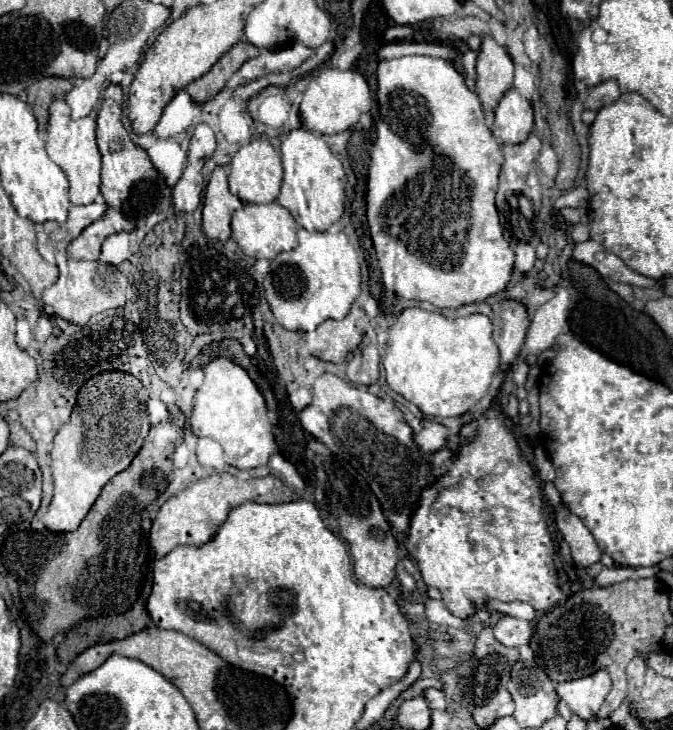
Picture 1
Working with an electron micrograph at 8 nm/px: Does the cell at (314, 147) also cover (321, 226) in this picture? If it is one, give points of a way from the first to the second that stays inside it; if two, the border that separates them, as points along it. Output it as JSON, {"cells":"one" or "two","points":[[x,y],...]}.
{"cells":"one","points":[[315,219]]}

